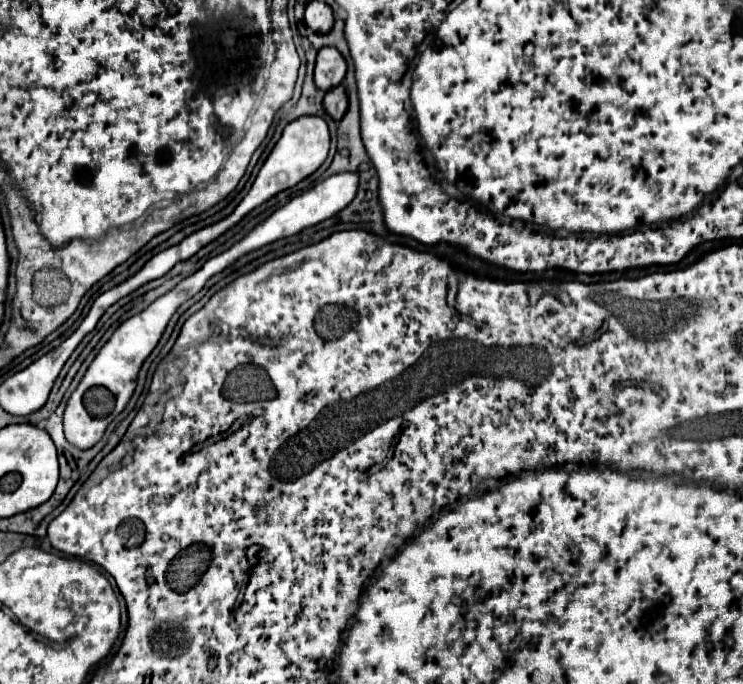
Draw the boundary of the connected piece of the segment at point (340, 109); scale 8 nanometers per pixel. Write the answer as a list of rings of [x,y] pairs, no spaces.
[[[343,86],[331,88],[323,98],[323,106],[325,106],[325,110],[329,112],[329,116],[333,120],[341,120],[345,110],[347,110],[347,92],[345,92],[345,88]]]

